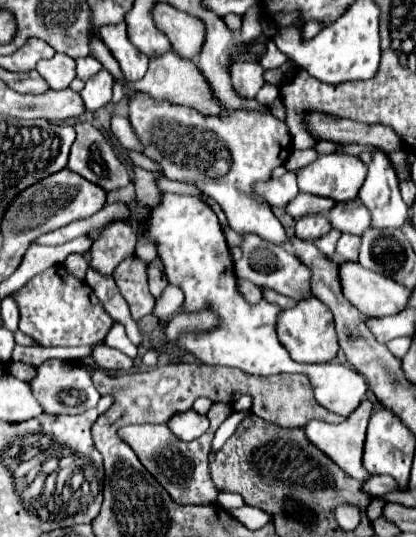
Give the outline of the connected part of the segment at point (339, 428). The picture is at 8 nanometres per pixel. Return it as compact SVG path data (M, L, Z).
M365 398L359 404L359 408L355 412L351 412L351 416L347 416L341 424L327 424L321 420L311 420L303 426L307 440L311 440L311 444L315 444L315 448L323 450L325 456L329 456L335 464L339 464L339 468L343 468L343 472L347 472L355 480L367 480L371 476L361 464L363 442L365 442L365 432L367 432L367 422L369 422L371 410L373 410L373 404Z

